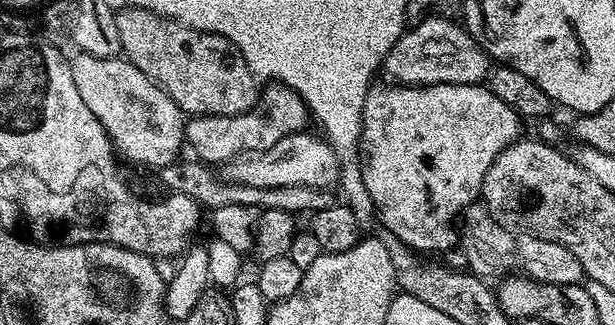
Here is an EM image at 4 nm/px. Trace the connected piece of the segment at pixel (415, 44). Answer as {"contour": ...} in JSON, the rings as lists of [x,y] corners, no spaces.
{"contour":[[[421,19],[414,24],[415,27],[408,30],[389,49],[385,56],[382,70],[387,71],[388,80],[394,81],[399,85],[408,87],[432,87],[448,83],[449,85],[476,85],[482,84],[486,80],[492,66],[492,60],[481,44],[475,40],[467,31],[466,26],[460,25],[453,19]]]}

